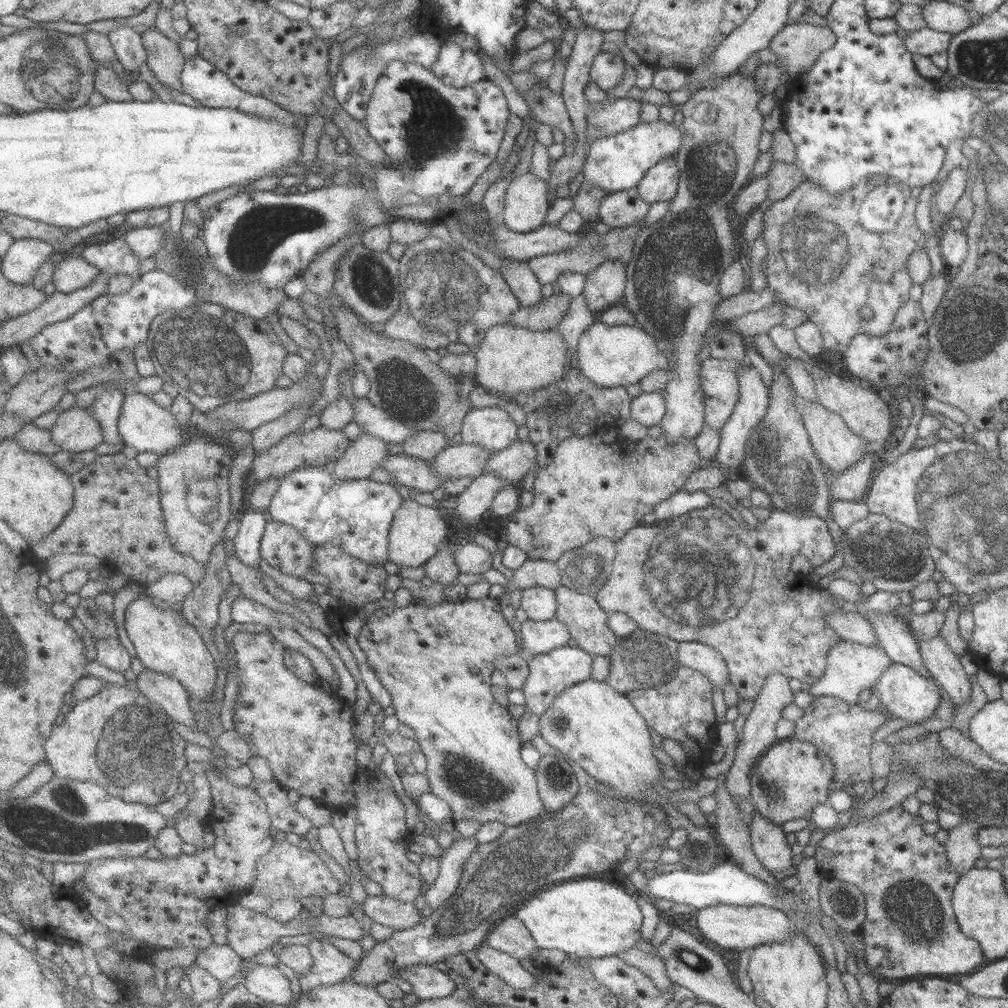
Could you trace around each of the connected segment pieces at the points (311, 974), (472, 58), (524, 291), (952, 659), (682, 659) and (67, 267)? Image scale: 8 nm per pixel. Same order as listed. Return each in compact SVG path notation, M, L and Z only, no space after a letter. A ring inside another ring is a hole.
M313 940L309 947L314 956L314 965L306 973L297 975L303 992L345 981L353 975L359 964L334 944Z
M453 40L442 44L439 58L430 68L447 86L463 88L485 79L479 53L465 49Z
M499 257L502 259L500 271L508 280L513 292L519 297L523 307L535 306L544 298L543 284L537 278L528 261L520 261L511 257Z
M940 635L918 642L923 667L929 671L932 680L942 689L953 705L969 701L971 685L968 675L962 670L959 657L949 649Z
M693 641L677 644L676 661L677 665L687 666L703 674L711 688L716 686L722 690L728 682L728 671L723 658L705 644Z
M67 256L55 269L54 280L56 290L65 294L91 286L102 270L91 264L82 256Z

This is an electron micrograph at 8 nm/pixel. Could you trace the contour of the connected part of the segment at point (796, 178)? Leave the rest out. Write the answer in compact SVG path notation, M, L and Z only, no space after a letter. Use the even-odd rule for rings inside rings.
M773 161L765 176L767 176L767 184L769 185L767 198L772 201L785 198L805 181L801 170L795 168L792 163L784 164Z

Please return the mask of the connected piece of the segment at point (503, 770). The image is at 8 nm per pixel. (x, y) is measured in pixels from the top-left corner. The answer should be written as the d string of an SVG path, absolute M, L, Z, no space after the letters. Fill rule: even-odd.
M464 598L461 600L443 599L435 606L423 606L423 604L411 604L407 608L393 609L377 609L366 621L361 634L358 635L359 645L365 651L365 655L369 658L369 665L374 670L384 687L392 694L393 707L396 710L396 717L400 723L409 724L417 734L416 739L421 745L422 752L428 758L427 778L433 794L436 794L441 800L447 801L451 805L453 811L453 819L456 820L476 820L483 825L488 822L504 822L508 827L514 827L525 821L537 818L547 812L544 800L541 798L538 787L538 778L536 768L529 768L523 758L521 758L521 748L523 748L523 740L519 734L519 724L517 718L513 718L509 714L506 706L503 706L494 697L492 691L491 676L495 672L495 661L501 657L511 657L519 654L519 644L517 644L517 636L511 628L511 624L505 619L501 605L496 599L474 600Z

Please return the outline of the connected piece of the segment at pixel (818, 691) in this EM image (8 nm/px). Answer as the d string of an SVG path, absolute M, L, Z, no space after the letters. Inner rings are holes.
M839 640L833 648L827 652L827 666L818 681L807 687L808 693L815 697L835 697L848 702L849 704L859 703L857 696L861 690L871 689L874 681L879 675L888 669L891 660L883 653L880 646L865 646L849 640Z

